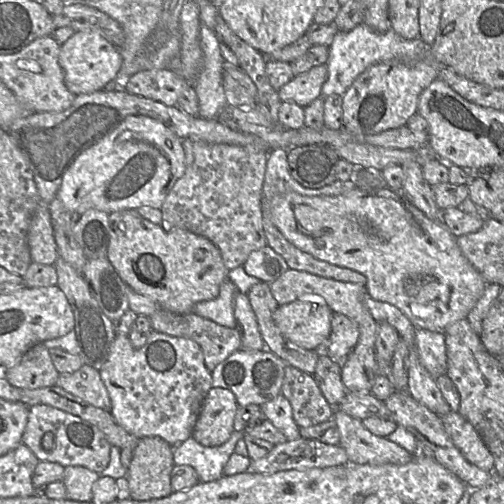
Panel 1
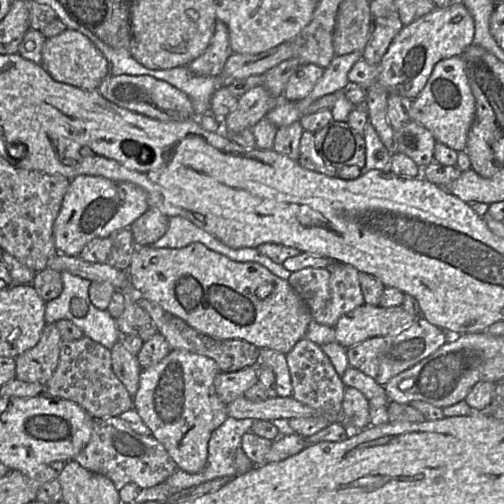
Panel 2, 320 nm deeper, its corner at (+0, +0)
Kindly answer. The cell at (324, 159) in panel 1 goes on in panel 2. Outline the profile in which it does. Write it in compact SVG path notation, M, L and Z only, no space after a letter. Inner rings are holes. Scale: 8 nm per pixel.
M332 121L314 134L315 149L327 167L339 170L343 167L357 166L364 169L366 144L363 134L352 129L347 122Z

